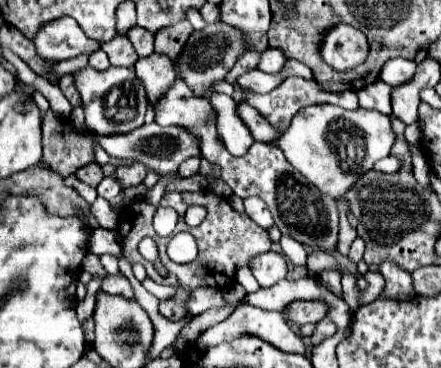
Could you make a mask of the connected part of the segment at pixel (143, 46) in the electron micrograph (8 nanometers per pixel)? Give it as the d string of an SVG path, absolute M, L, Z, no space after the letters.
M131 26L127 38L133 42L135 50L139 56L149 56L153 54L153 34L149 30L143 30L141 26Z

